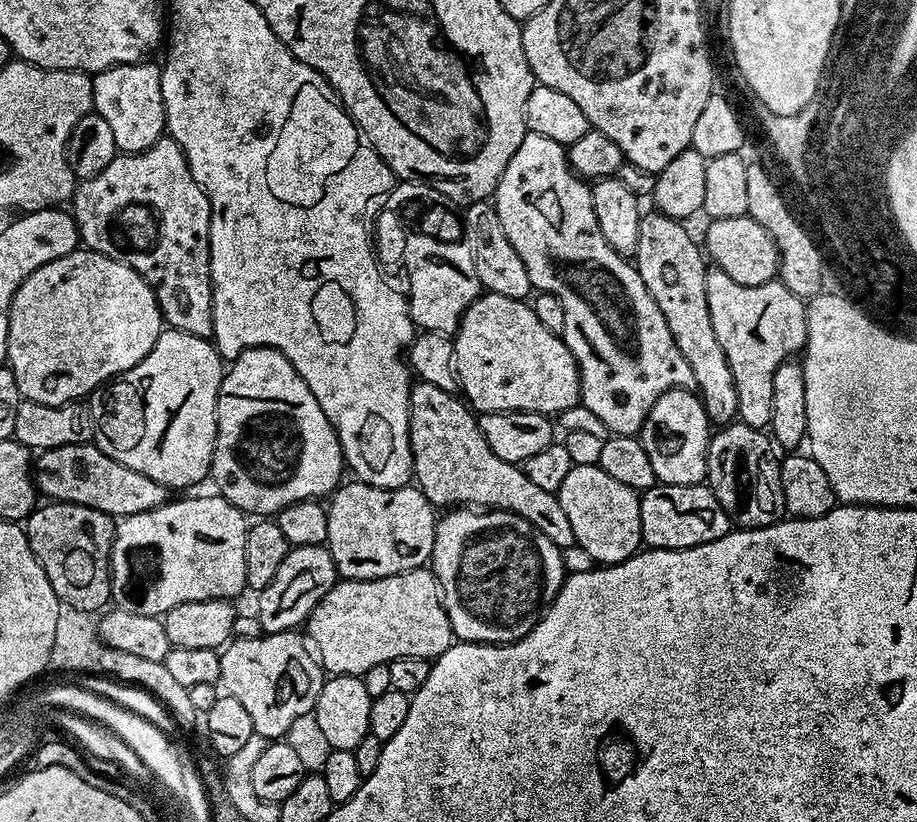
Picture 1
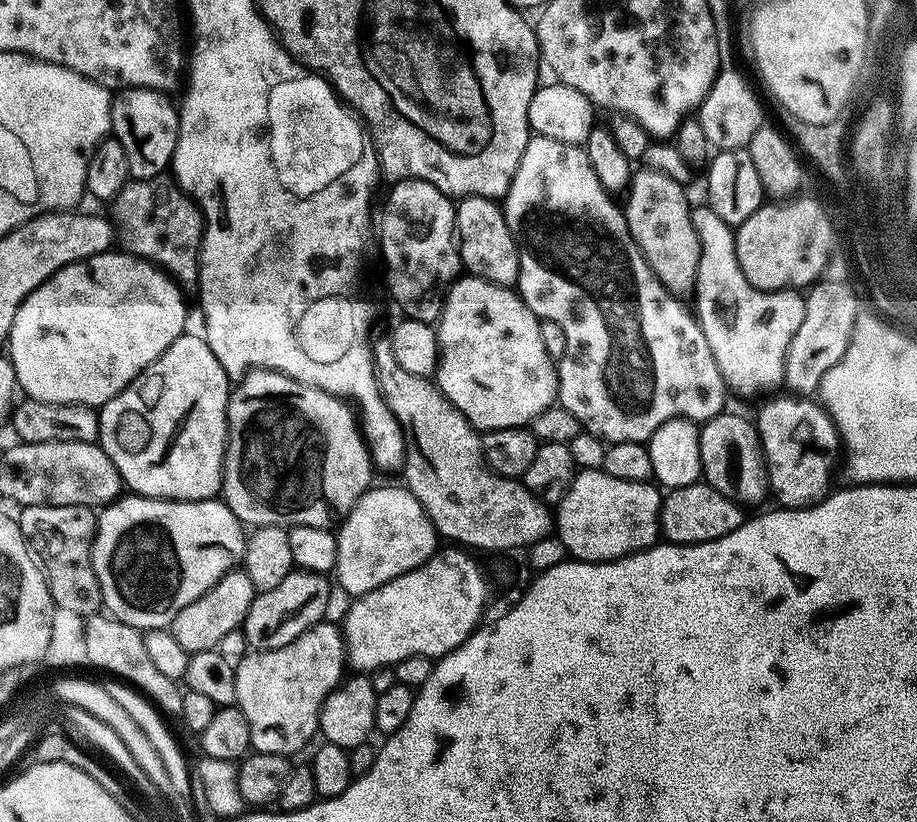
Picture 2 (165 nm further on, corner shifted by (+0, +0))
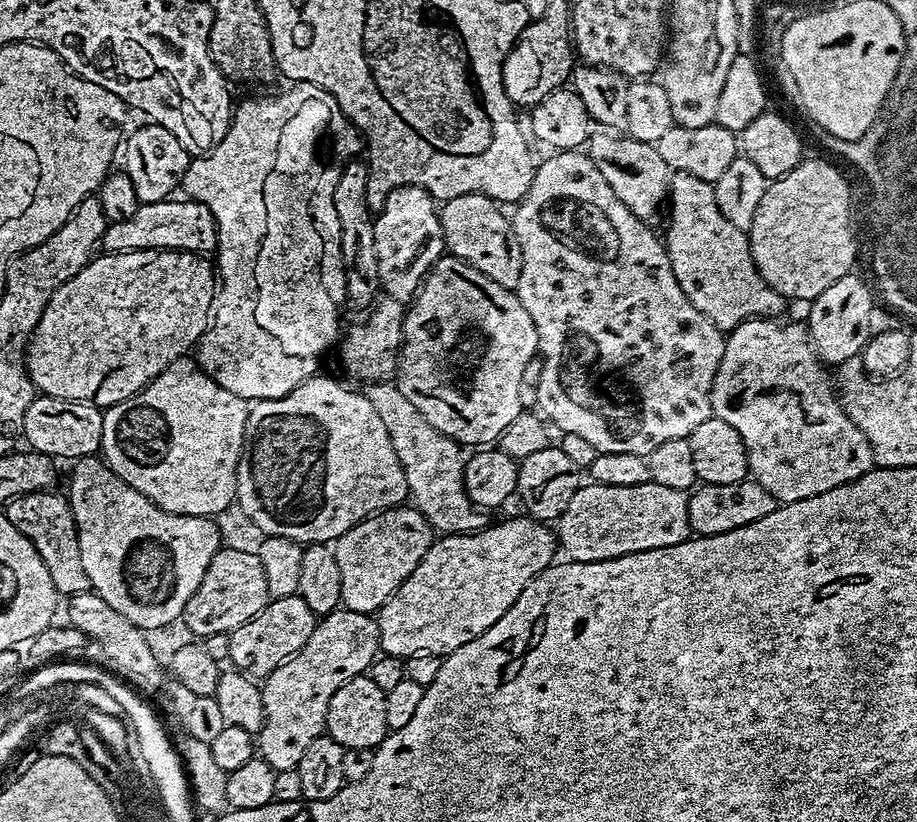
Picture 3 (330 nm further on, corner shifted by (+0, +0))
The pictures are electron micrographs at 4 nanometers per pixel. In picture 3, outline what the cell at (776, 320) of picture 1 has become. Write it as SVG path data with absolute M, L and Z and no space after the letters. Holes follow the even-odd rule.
M678 172L670 180L670 202L673 203L672 222L666 235L666 251L672 260L678 286L682 286L692 305L706 314L706 318L710 318L710 322L714 322L714 326L721 330L731 330L747 320L778 317L779 312L786 307L786 301L757 272L752 247L748 244L748 233L738 230L738 226L734 226L734 222L730 222L730 218L718 210L715 187L702 178L696 178L694 174Z

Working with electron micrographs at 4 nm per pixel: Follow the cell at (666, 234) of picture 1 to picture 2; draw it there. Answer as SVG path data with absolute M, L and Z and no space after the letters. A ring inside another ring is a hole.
M649 166L633 171L626 189L628 201L623 201L624 217L628 232L642 250L657 278L673 294L691 293L696 286L700 243L692 225L692 208L688 204L685 185L674 182L666 174Z

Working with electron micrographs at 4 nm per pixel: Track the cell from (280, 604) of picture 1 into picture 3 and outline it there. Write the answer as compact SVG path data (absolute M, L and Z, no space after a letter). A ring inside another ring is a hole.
M300 595L287 596L277 600L269 599L267 606L250 622L238 626L230 633L230 652L228 660L239 671L253 677L263 678L282 666L291 656L298 654L302 646L314 634L318 617L306 606Z

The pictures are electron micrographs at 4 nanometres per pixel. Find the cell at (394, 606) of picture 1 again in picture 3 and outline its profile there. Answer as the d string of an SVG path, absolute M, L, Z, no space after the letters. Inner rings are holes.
M520 514L517 520L495 524L480 532L444 534L433 539L418 566L414 566L414 574L398 586L396 593L382 605L375 617L380 635L379 651L383 655L407 658L410 654L429 652L441 658L447 656L449 652L458 650L458 646L466 646L466 642L490 630L490 626L494 626L494 622L514 606L526 585L538 573L552 567L558 556L558 537L547 523Z

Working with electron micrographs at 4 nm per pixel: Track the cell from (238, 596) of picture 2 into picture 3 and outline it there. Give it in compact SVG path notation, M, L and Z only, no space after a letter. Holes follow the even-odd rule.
M221 547L220 551L214 554L198 590L194 590L190 602L186 602L182 619L196 638L207 638L223 632L230 634L238 626L255 618L267 606L269 599L266 590L266 573L262 571L262 562L256 557L256 554Z

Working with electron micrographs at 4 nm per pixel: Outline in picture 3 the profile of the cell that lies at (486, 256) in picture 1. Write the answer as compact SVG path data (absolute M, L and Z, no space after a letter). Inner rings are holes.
M480 192L462 194L458 198L443 201L439 209L440 225L444 231L444 243L451 255L476 268L486 278L498 282L503 288L516 290L523 268L518 238L512 228L512 220L499 212L497 201Z

